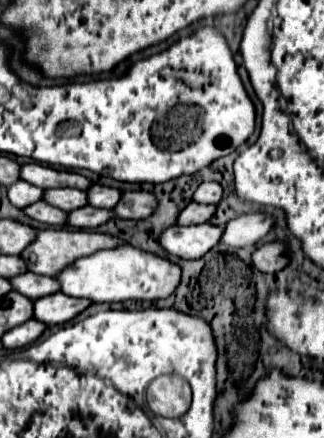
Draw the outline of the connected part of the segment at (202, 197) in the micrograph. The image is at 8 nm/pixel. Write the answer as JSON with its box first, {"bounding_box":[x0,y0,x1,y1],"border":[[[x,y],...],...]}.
{"bounding_box":[194,182,222,204],"border":[[[202,182],[194,192],[194,202],[218,204],[222,198],[222,186],[218,182]]]}

